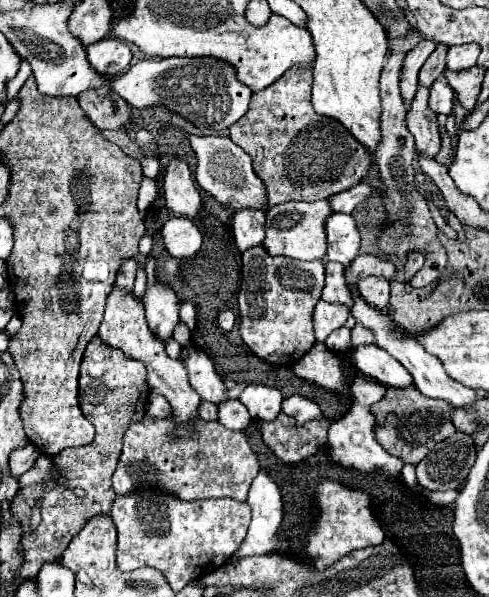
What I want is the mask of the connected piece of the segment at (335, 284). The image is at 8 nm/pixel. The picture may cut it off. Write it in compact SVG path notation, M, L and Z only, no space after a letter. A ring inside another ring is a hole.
M327 262L325 264L325 288L323 288L323 300L325 302L337 302L343 304L351 310L353 306L353 296L345 284L345 276L343 276L341 264L337 262Z

